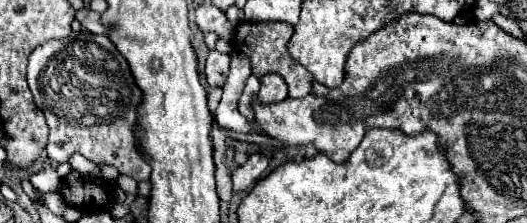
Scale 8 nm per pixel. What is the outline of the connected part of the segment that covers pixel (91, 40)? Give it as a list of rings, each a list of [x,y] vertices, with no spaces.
[[[82,29],[80,33],[74,33],[66,39],[54,39],[38,49],[28,59],[28,71],[26,81],[32,91],[34,103],[44,113],[50,135],[46,145],[46,155],[56,163],[66,163],[74,153],[84,155],[88,161],[96,165],[110,165],[116,167],[120,175],[128,175],[136,181],[150,179],[150,165],[144,161],[144,157],[136,149],[136,137],[134,137],[134,125],[136,125],[136,109],[142,91],[136,87],[134,77],[128,69],[126,59],[116,51],[116,47],[110,43],[106,35],[94,35]]]

